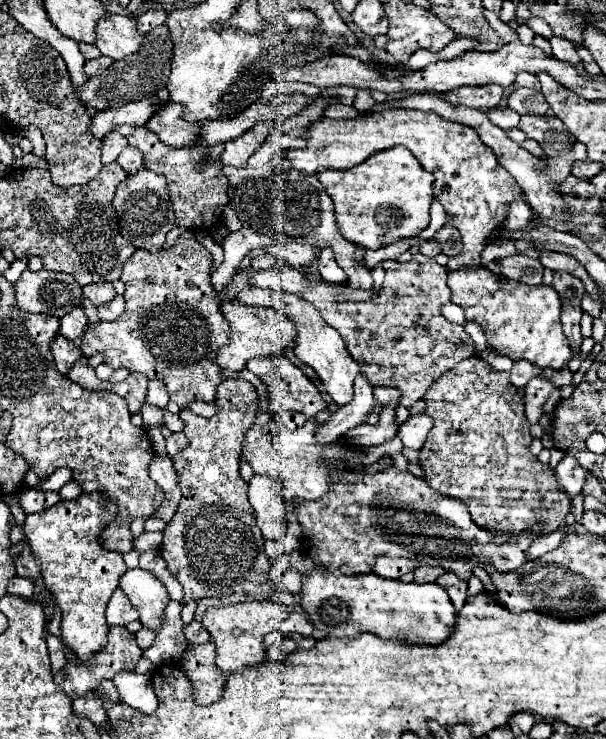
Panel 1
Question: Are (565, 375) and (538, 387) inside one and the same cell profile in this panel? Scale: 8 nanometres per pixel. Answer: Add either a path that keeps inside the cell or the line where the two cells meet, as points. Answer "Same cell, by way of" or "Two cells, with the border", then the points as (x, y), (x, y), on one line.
Two cells, with the border (542, 375), (546, 379), (549, 379), (549, 382), (552, 382), (556, 386), (557, 390)

